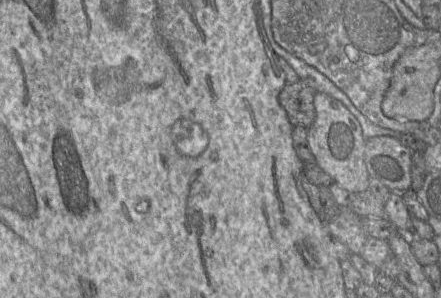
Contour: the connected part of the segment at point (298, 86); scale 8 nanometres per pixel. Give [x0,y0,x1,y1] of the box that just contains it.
[278,80,316,128]

